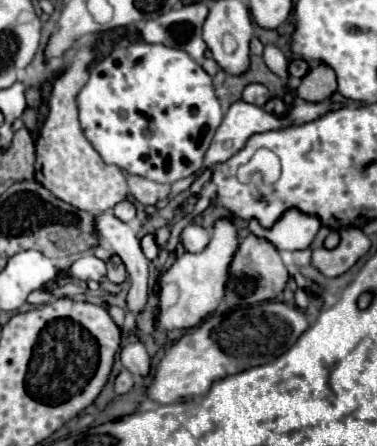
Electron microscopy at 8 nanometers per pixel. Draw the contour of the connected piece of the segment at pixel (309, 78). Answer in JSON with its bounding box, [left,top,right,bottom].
[296,64,336,102]

